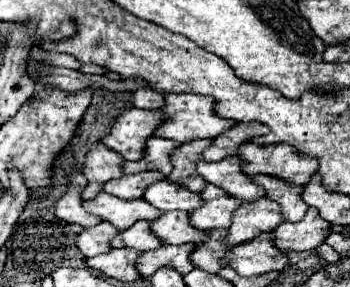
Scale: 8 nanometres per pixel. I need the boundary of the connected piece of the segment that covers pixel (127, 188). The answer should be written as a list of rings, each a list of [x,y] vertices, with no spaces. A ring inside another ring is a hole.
[[[144,171],[136,175],[122,175],[120,179],[112,179],[104,185],[104,191],[110,195],[116,195],[120,199],[140,199],[146,191],[156,181],[162,181],[164,175],[158,171]]]

